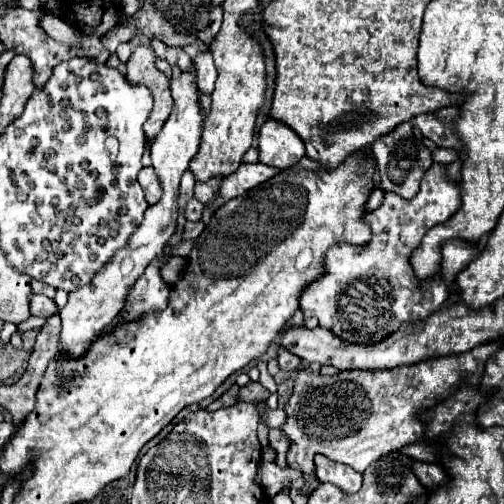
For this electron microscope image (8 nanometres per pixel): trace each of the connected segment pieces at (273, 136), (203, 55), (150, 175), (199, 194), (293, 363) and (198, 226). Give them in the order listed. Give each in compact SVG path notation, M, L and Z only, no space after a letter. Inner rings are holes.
M266 120L258 132L258 162L286 170L306 154L302 140L294 130L276 120Z
M202 50L196 54L196 74L198 74L198 90L206 96L212 94L216 82L216 68L210 56L210 50Z
M142 168L140 174L138 174L138 182L144 190L144 196L146 196L146 202L152 206L160 200L162 196L162 188L158 184L158 178L154 176L154 170L152 168Z
M208 180L206 184L196 184L196 186L194 186L194 198L200 200L202 204L214 200L214 194L216 194L220 182L222 182L222 180Z
M280 348L278 350L278 366L280 366L280 370L298 370L300 368L300 358L294 356L286 348Z
M198 220L198 222L186 222L184 224L184 240L198 238L202 230L204 230L204 222L202 220Z

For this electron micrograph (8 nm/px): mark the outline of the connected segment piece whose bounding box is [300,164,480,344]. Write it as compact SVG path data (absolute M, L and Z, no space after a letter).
M434 164L422 178L420 192L412 200L398 200L398 196L386 196L384 204L368 212L364 220L372 228L372 240L366 246L348 246L348 244L334 244L322 258L324 272L316 282L310 282L306 286L306 302L302 300L304 290L300 294L300 310L304 316L314 316L322 328L328 328L336 338L346 340L350 344L376 344L388 336L392 336L404 322L424 320L426 316L434 314L442 308L442 304L450 296L450 284L454 282L454 276L460 272L466 262L474 260L474 256L480 254L476 244L462 242L462 240L448 240L442 248L442 270L422 284L416 280L412 266L410 266L410 254L414 248L418 248L424 234L436 226L446 222L456 208L460 206L460 188L456 182L450 182L446 178L446 168L442 164Z

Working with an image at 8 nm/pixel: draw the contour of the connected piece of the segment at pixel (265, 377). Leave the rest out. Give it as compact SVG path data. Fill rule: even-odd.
M260 362L257 365L257 368L260 372L259 382L270 391L270 393L277 392L278 386L275 383L273 377L268 373L267 364Z

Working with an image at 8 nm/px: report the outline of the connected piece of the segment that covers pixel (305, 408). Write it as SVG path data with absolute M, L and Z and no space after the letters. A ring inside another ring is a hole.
M490 342L484 346L476 346L468 352L462 352L458 356L444 356L434 360L424 360L410 366L398 366L390 370L342 370L336 376L322 376L314 374L312 370L298 370L298 376L294 380L294 390L290 400L284 406L286 422L280 428L282 434L290 442L290 450L286 454L286 462L290 468L296 468L302 472L304 484L298 488L298 494L310 496L320 482L314 480L314 456L322 454L332 462L342 462L352 466L358 472L364 472L374 460L380 456L394 452L406 444L414 444L424 436L422 420L418 420L420 412L426 408L438 404L446 396L454 394L458 390L460 382L466 382L470 386L476 386L484 374L484 364L500 348L500 342Z

